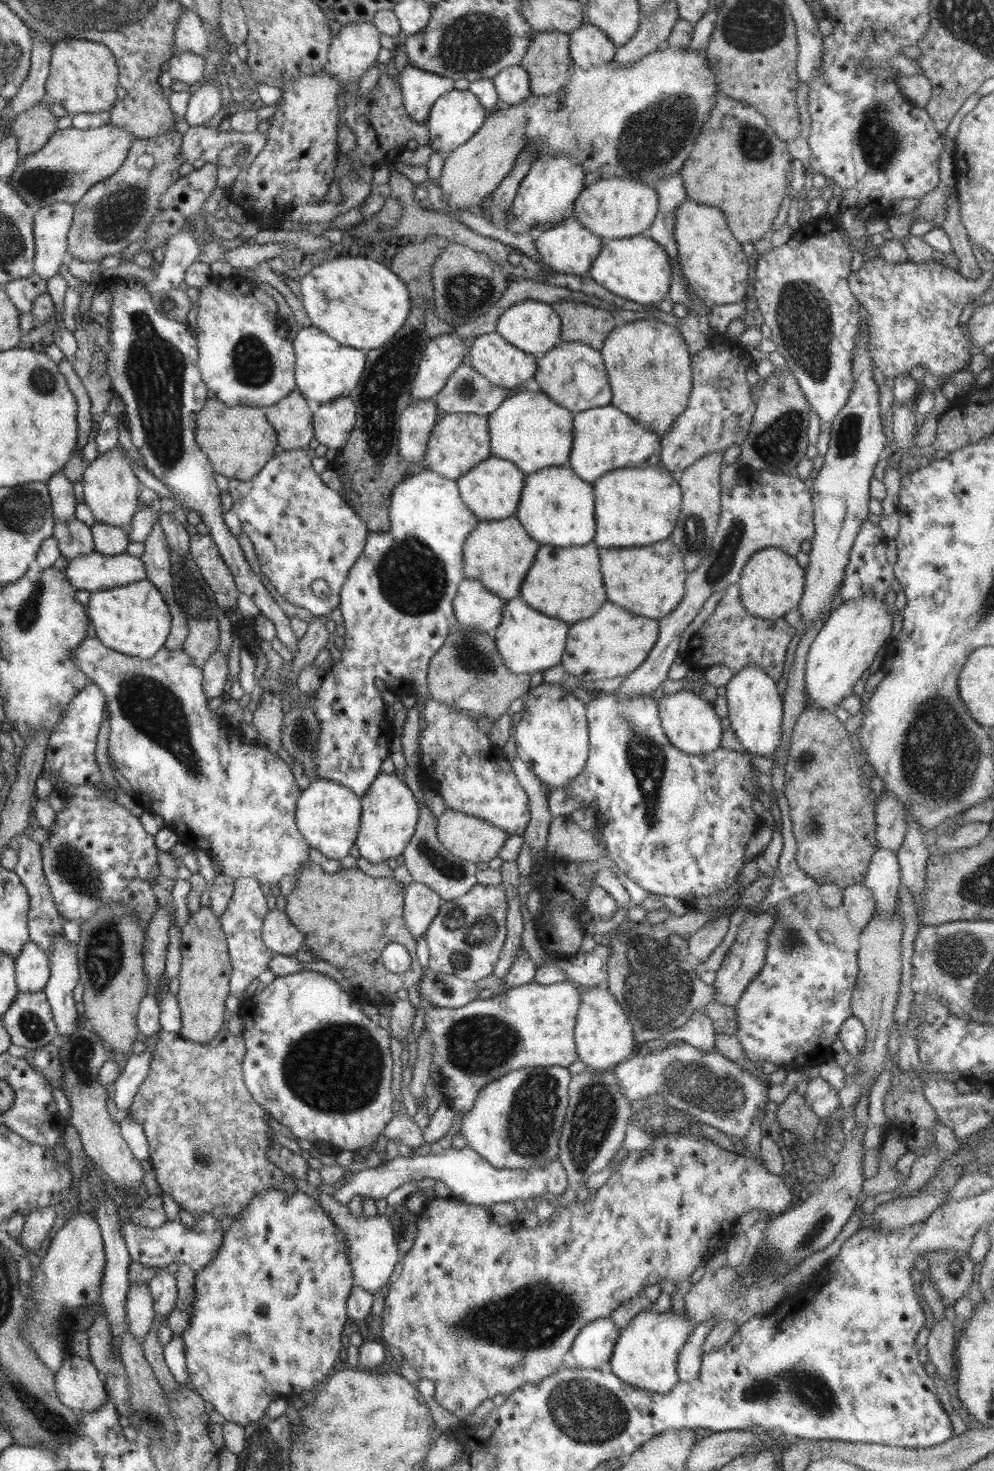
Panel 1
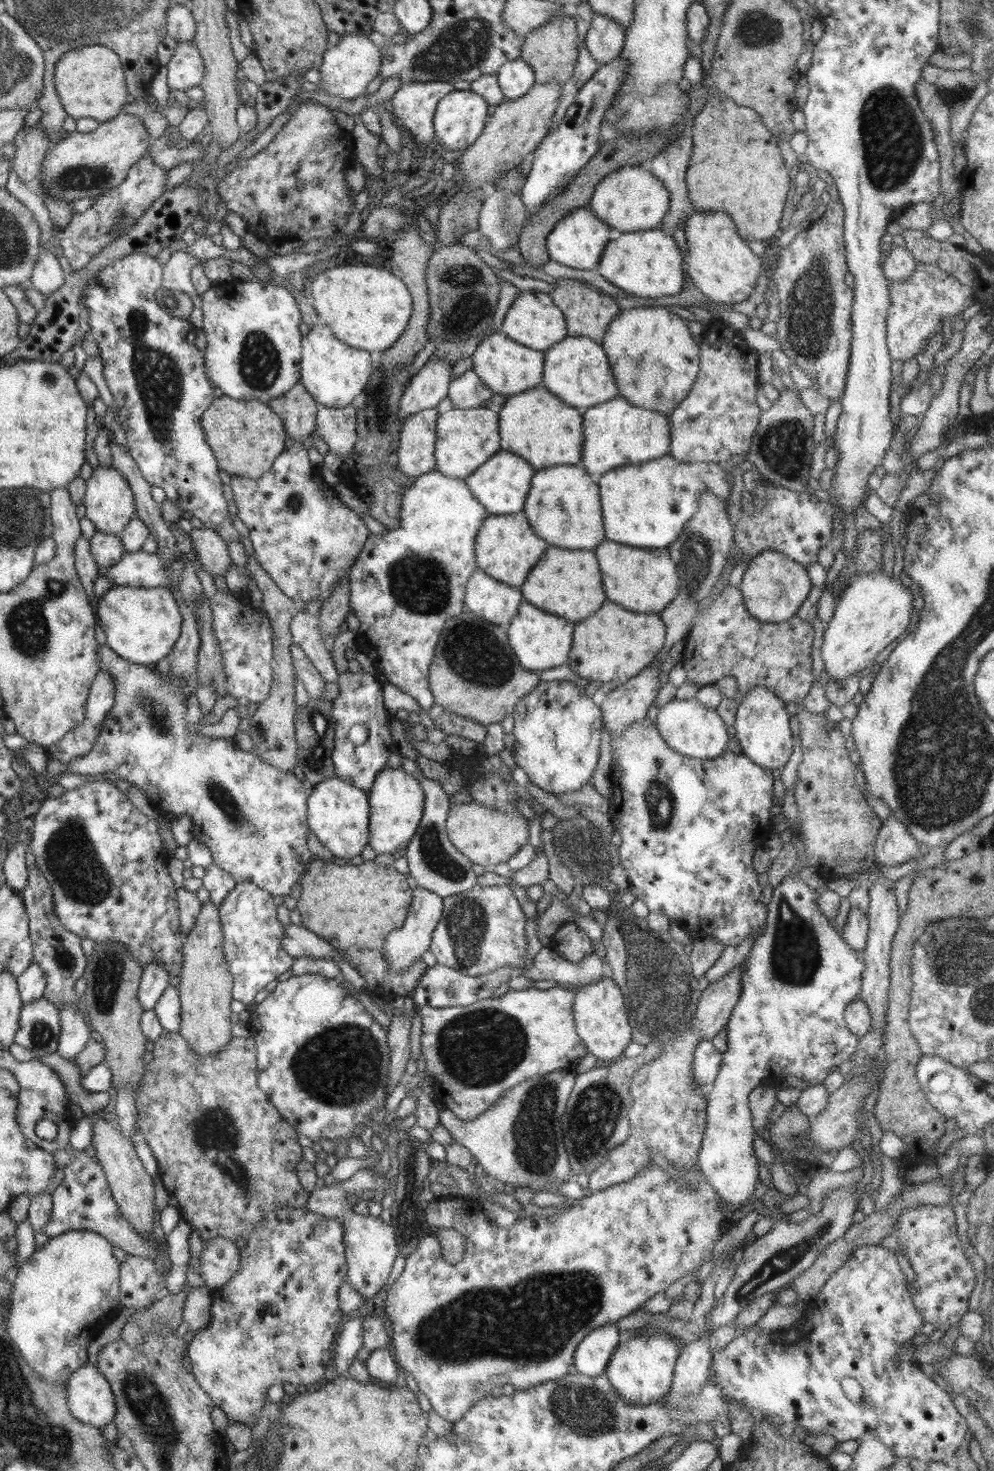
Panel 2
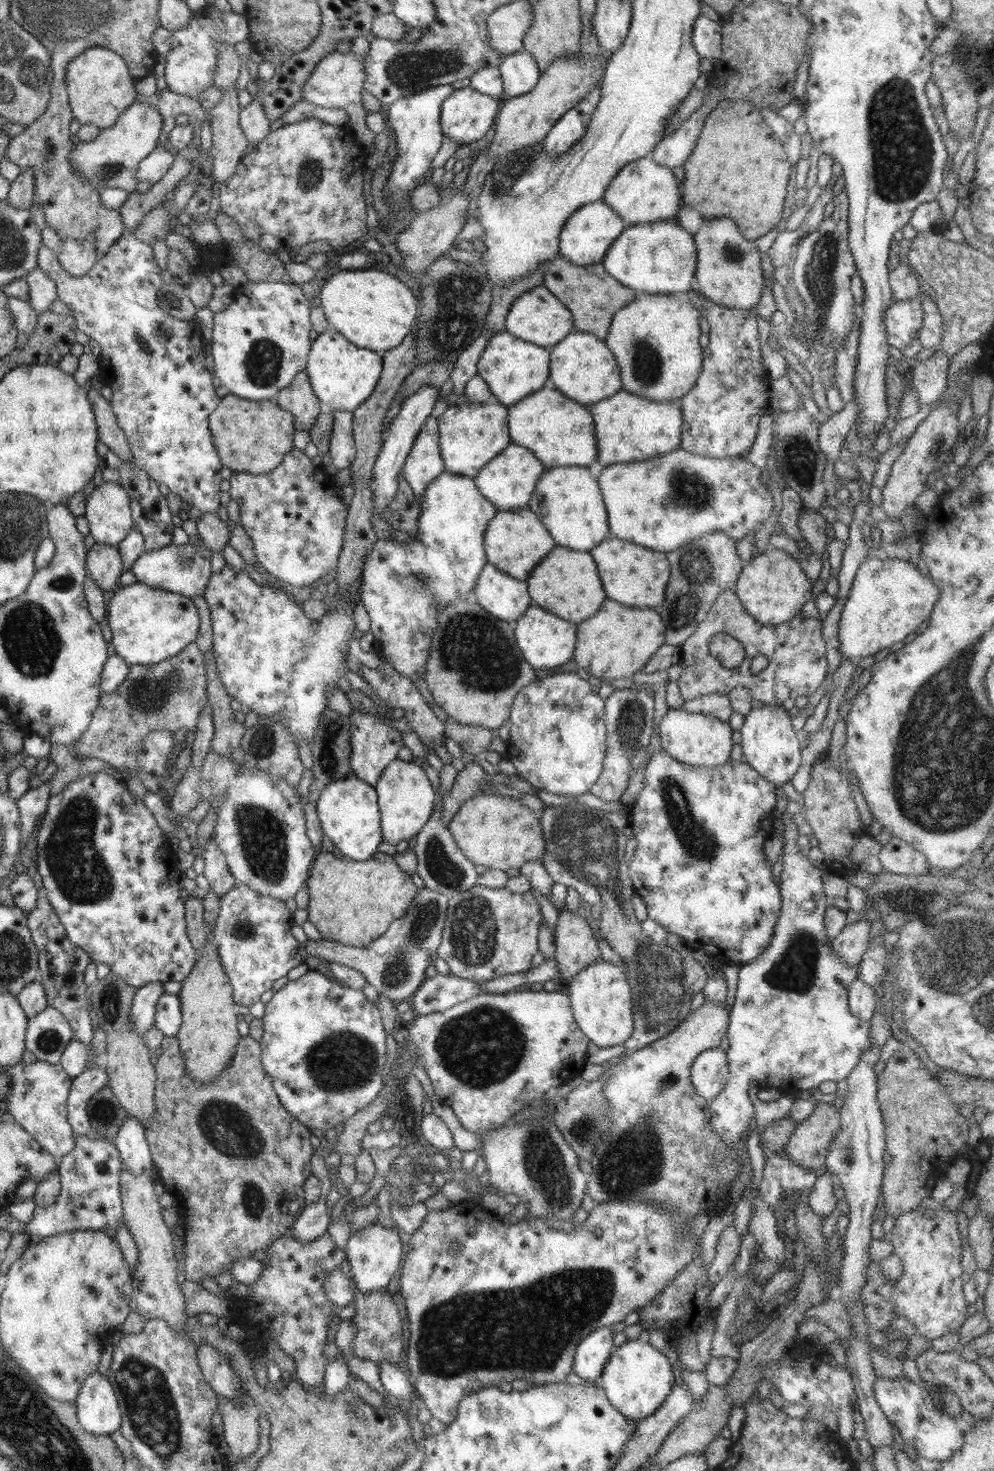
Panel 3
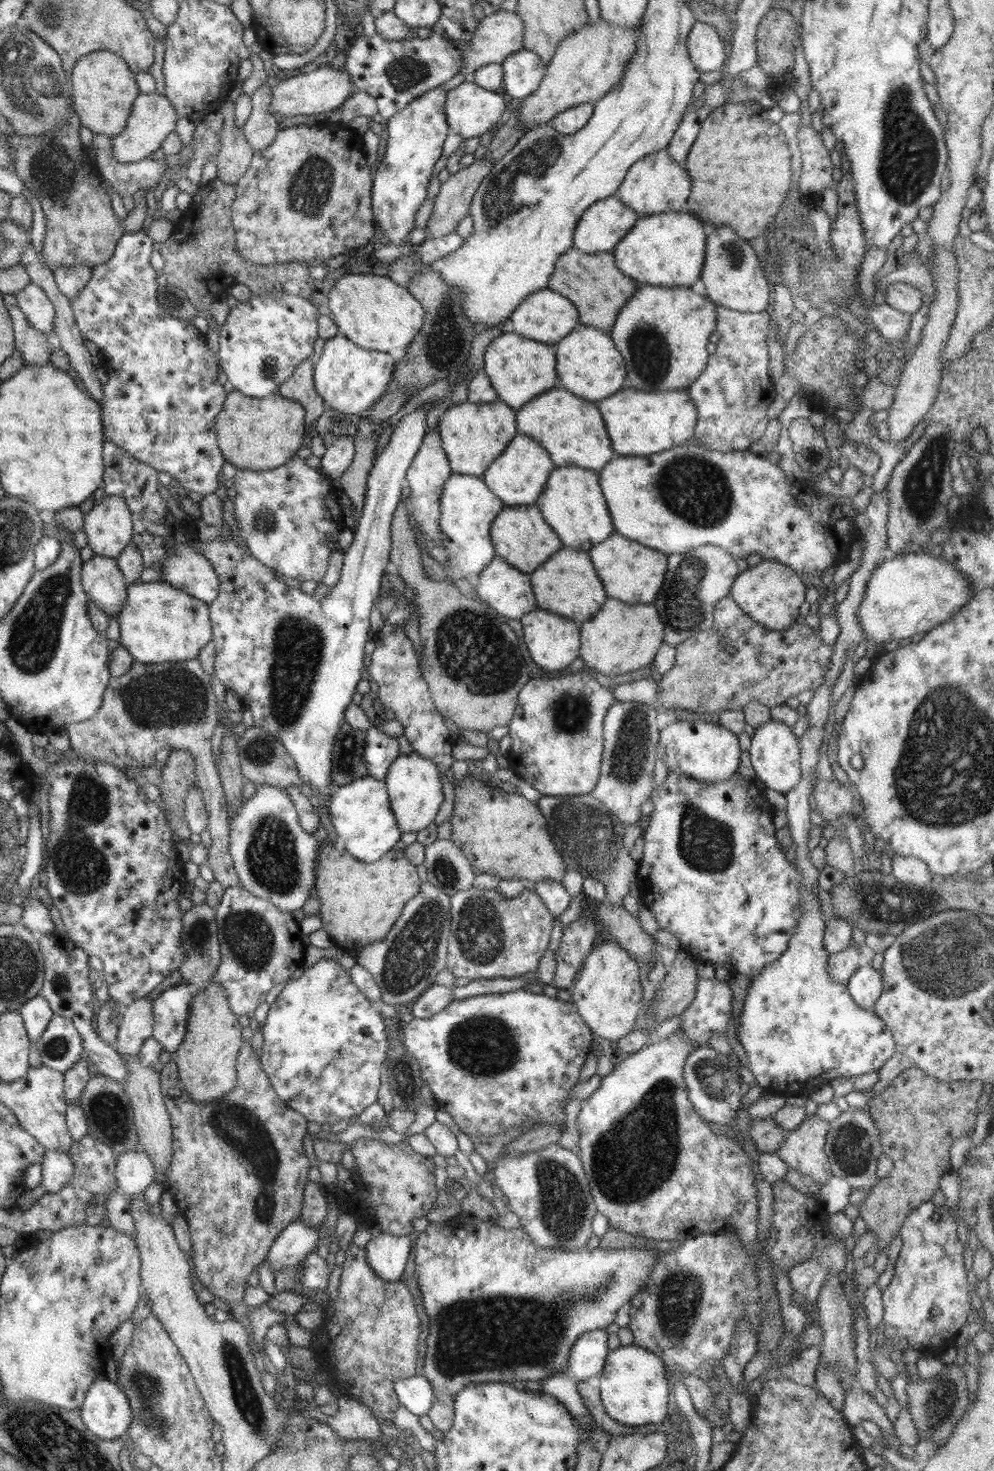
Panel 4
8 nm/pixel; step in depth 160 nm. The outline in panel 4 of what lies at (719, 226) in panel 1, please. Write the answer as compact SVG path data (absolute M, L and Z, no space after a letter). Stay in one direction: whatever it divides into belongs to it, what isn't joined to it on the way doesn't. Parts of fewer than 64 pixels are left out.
M720 225L720 228L714 228L714 232L708 232L700 280L704 283L706 296L728 310L760 314L769 311L772 304L771 280L763 272L759 259L752 249L752 242L740 238L728 226Z

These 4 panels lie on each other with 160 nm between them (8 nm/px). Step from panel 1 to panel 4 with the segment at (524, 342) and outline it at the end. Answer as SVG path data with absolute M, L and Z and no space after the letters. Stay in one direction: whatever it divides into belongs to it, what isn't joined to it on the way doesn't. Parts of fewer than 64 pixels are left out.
M538 290L523 300L524 302L520 302L520 306L514 310L514 314L509 318L508 327L525 338L546 345L554 345L571 334L572 330L580 324L578 310L574 307L574 304L555 291Z

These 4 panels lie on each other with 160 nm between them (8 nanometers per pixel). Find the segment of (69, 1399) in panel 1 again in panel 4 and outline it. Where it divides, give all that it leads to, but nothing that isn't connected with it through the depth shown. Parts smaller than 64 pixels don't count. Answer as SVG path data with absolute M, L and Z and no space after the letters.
M110 1378L95 1380L90 1385L80 1409L86 1428L104 1440L118 1439L128 1432L132 1422L129 1400Z

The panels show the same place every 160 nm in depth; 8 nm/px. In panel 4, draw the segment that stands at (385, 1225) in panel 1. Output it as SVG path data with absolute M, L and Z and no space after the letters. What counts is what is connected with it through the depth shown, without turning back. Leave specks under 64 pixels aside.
M381 1232L379 1236L370 1240L365 1248L368 1265L384 1281L400 1280L413 1241L413 1236L393 1236Z

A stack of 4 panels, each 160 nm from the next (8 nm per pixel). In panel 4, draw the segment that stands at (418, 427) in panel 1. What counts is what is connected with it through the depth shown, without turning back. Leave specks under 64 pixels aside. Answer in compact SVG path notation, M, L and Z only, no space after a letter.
M432 428L430 432L424 435L422 444L412 459L412 464L408 467L406 478L410 486L410 496L408 498L408 506L411 508L414 522L417 522L417 531L428 534L436 545L442 545L439 528L439 518L441 515L440 499L442 496L443 484L450 478L453 473L449 465L446 451L442 448L441 436L436 428Z

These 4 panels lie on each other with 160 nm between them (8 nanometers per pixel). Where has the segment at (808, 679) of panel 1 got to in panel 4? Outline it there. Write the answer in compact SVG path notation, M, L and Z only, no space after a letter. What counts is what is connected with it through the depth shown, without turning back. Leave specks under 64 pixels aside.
M926 553L890 556L881 562L866 581L864 598L857 610L865 638L882 647L890 640L901 641L919 632L928 632L951 619L972 597L973 586L948 561Z

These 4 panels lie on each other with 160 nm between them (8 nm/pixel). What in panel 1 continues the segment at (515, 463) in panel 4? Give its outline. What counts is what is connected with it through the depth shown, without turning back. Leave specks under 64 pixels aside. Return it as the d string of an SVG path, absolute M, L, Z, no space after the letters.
M490 456L457 478L456 484L462 500L479 521L500 520L515 514L520 502L526 474L508 459Z

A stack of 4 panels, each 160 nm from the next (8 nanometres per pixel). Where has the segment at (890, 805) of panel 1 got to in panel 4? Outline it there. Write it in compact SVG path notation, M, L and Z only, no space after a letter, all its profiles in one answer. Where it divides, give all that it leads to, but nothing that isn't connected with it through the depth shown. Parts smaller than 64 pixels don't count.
M894 854L892 857L892 872L895 880L904 884L916 885L926 889L932 884L933 874L928 865L919 858Z

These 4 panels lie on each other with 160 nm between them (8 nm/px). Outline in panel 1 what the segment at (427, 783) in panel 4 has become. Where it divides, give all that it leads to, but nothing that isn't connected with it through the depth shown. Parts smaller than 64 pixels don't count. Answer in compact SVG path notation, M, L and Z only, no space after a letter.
M381 773L360 800L362 816L360 830L355 840L360 856L372 864L396 859L413 837L419 820L419 807L414 794L395 774Z

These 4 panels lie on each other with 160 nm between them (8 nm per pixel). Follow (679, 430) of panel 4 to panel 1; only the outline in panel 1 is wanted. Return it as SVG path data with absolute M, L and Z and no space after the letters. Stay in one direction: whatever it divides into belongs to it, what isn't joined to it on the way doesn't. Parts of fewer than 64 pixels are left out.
M614 406L593 407L576 413L573 420L573 443L569 454L569 466L584 481L593 483L603 474L616 469L648 468L660 462L661 437L646 430L639 422L628 417Z

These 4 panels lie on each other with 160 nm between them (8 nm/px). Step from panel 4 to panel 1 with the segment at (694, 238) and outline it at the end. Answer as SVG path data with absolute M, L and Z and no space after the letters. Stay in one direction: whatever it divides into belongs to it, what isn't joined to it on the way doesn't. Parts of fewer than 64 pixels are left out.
M640 234L626 238L604 239L587 276L620 298L640 305L654 306L660 304L669 293L671 273L671 264L664 247Z

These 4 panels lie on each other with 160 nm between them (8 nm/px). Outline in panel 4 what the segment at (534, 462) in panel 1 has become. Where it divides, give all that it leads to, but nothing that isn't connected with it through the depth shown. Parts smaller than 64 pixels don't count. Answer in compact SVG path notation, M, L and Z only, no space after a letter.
M550 388L532 398L531 402L516 410L516 426L517 432L537 440L543 446L557 467L576 465L580 468L598 472L599 469L607 465L610 459L616 456L597 404L584 398L579 398L566 389Z

